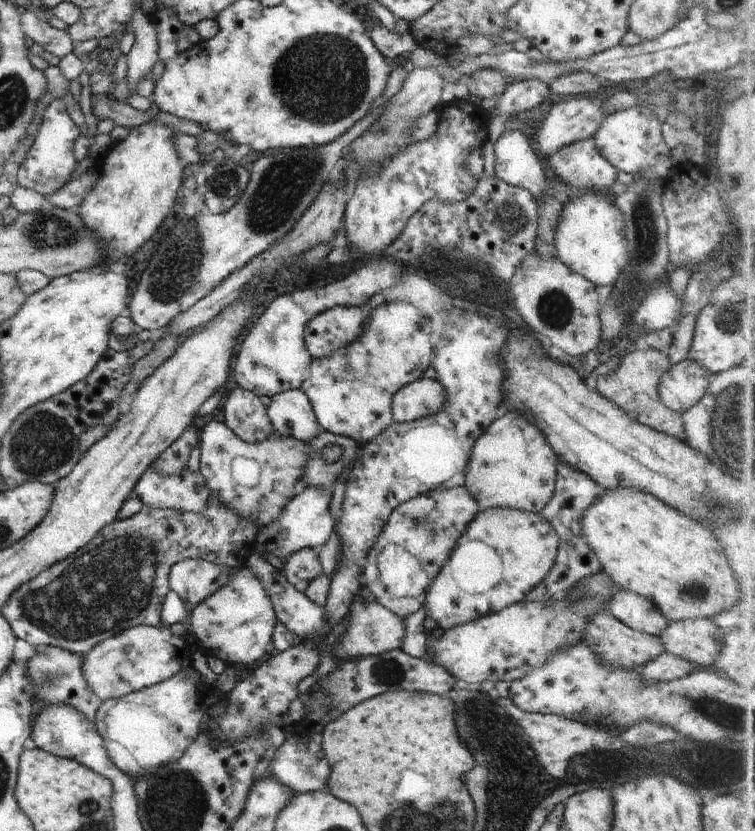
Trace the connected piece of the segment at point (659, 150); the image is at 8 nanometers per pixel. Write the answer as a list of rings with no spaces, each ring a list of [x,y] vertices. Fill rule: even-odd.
[[[639,104],[629,109],[606,115],[594,133],[592,140],[599,153],[606,158],[616,170],[641,173],[643,170],[652,169],[664,180],[668,176],[671,164],[671,150],[662,137],[663,124],[652,110]]]

